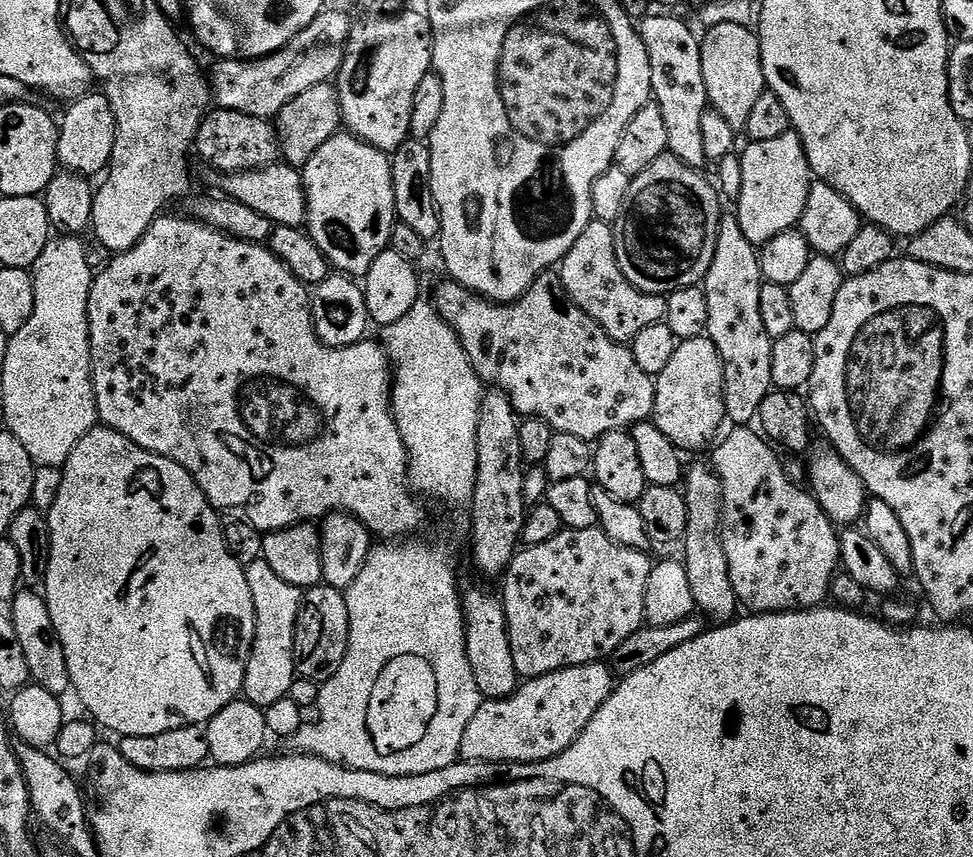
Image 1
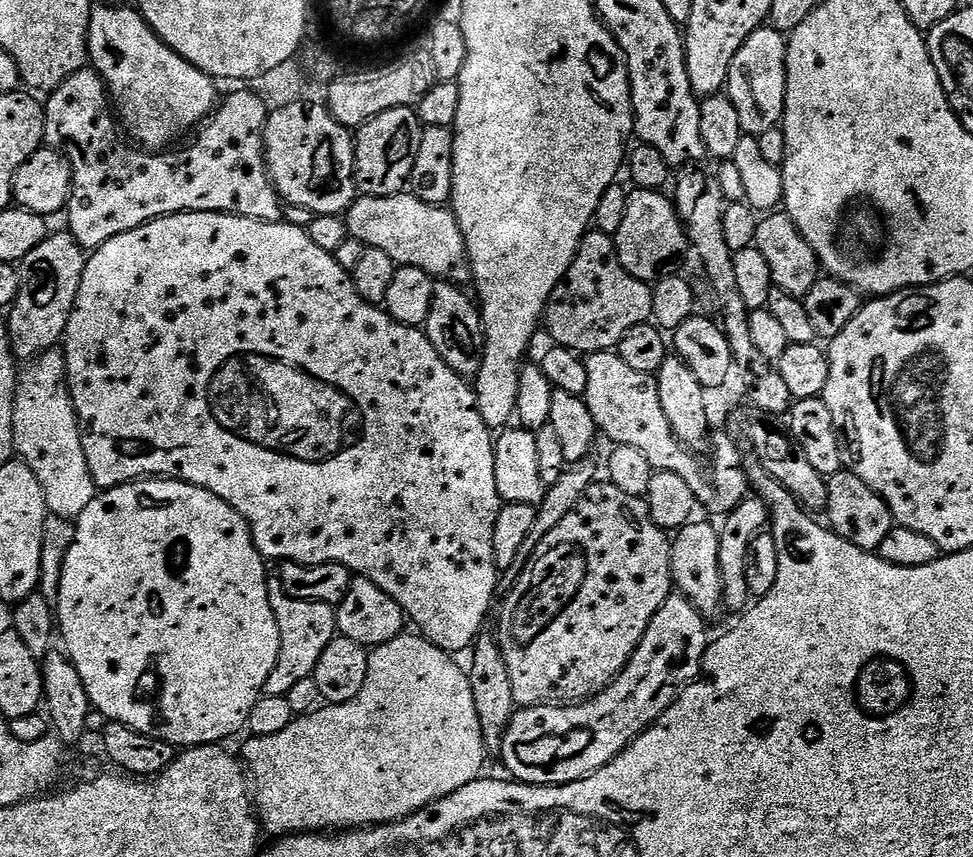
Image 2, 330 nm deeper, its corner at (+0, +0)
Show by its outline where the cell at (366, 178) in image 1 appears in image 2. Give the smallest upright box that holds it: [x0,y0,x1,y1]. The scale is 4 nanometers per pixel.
[356,107,421,196]

